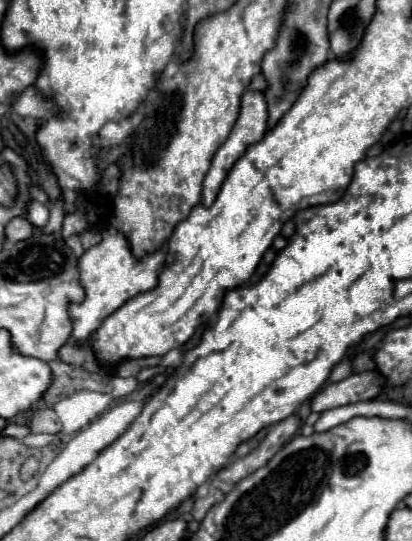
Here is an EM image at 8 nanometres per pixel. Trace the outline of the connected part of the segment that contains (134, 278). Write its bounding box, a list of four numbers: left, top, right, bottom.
[68,228,166,342]

